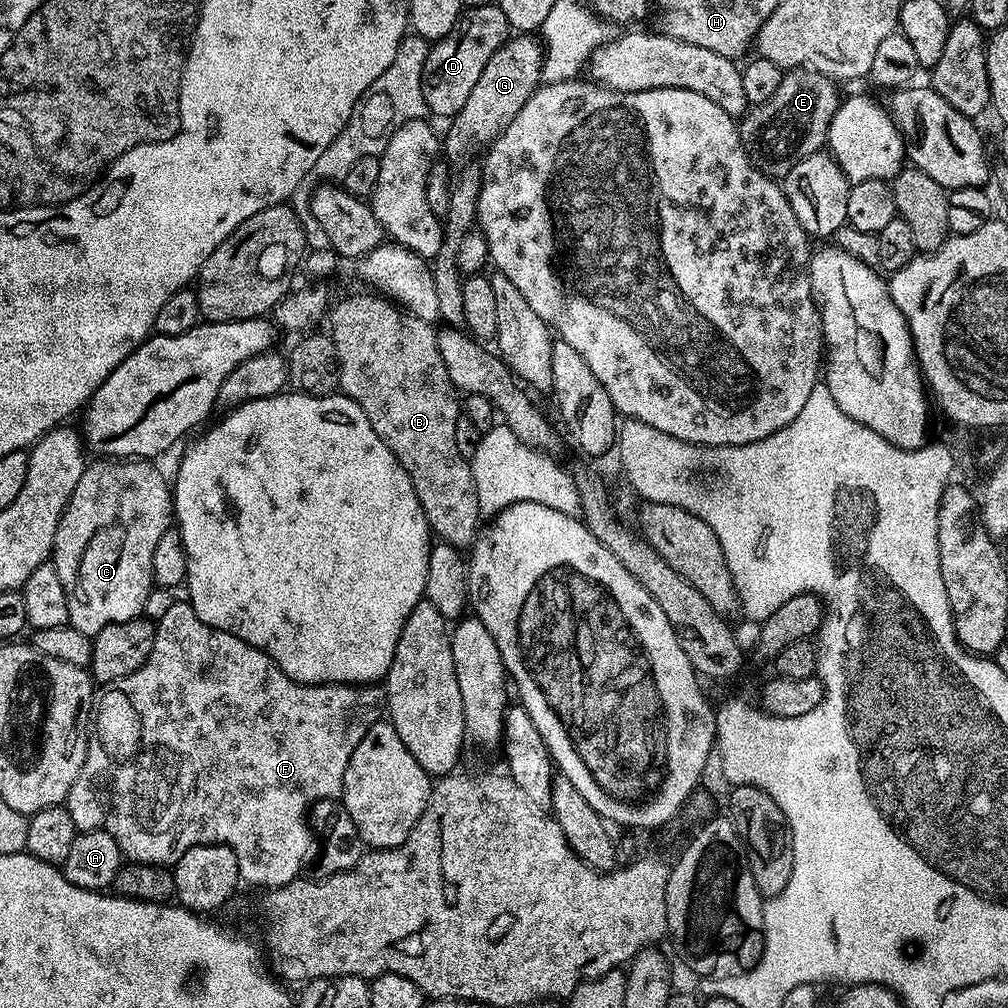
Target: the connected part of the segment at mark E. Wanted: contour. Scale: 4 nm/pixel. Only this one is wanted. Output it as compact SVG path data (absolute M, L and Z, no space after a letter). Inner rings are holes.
M806 68L785 71L782 82L778 86L777 92L774 93L774 98L755 105L739 121L740 141L744 152L759 172L764 173L765 176L783 178L787 176L790 169L798 166L798 162L802 162L802 158L821 151L825 147L830 122L837 110L840 109L842 99L841 93L836 93L836 88L838 88L837 81L826 78L817 72L810 72Z

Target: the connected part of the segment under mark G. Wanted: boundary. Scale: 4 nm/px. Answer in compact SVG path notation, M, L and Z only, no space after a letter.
M516 34L504 41L490 62L486 62L486 70L482 70L474 90L470 90L466 106L449 123L451 126L442 140L447 161L458 162L474 153L480 144L491 145L502 130L514 122L514 114L518 114L518 110L522 110L522 106L526 106L537 88L541 87L544 51L541 41L532 34Z

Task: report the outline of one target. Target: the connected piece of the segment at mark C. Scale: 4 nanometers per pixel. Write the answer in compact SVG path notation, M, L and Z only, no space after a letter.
M100 458L95 461L97 464L89 463L84 469L82 478L78 478L78 486L74 486L74 494L70 494L70 502L66 506L66 510L62 514L62 522L58 522L58 534L54 538L54 546L52 547L52 555L50 562L58 570L58 578L62 578L62 590L66 590L66 602L68 603L68 623L73 624L78 630L82 630L82 634L94 637L98 634L98 630L102 630L102 626L110 626L114 622L126 622L127 620L135 620L143 613L146 606L146 598L152 593L154 587L152 583L152 563L154 562L154 546L158 546L158 538L162 538L162 534L166 534L168 528L173 527L174 513L172 511L172 489L169 481L164 481L164 476L155 468L153 461L148 458Z

